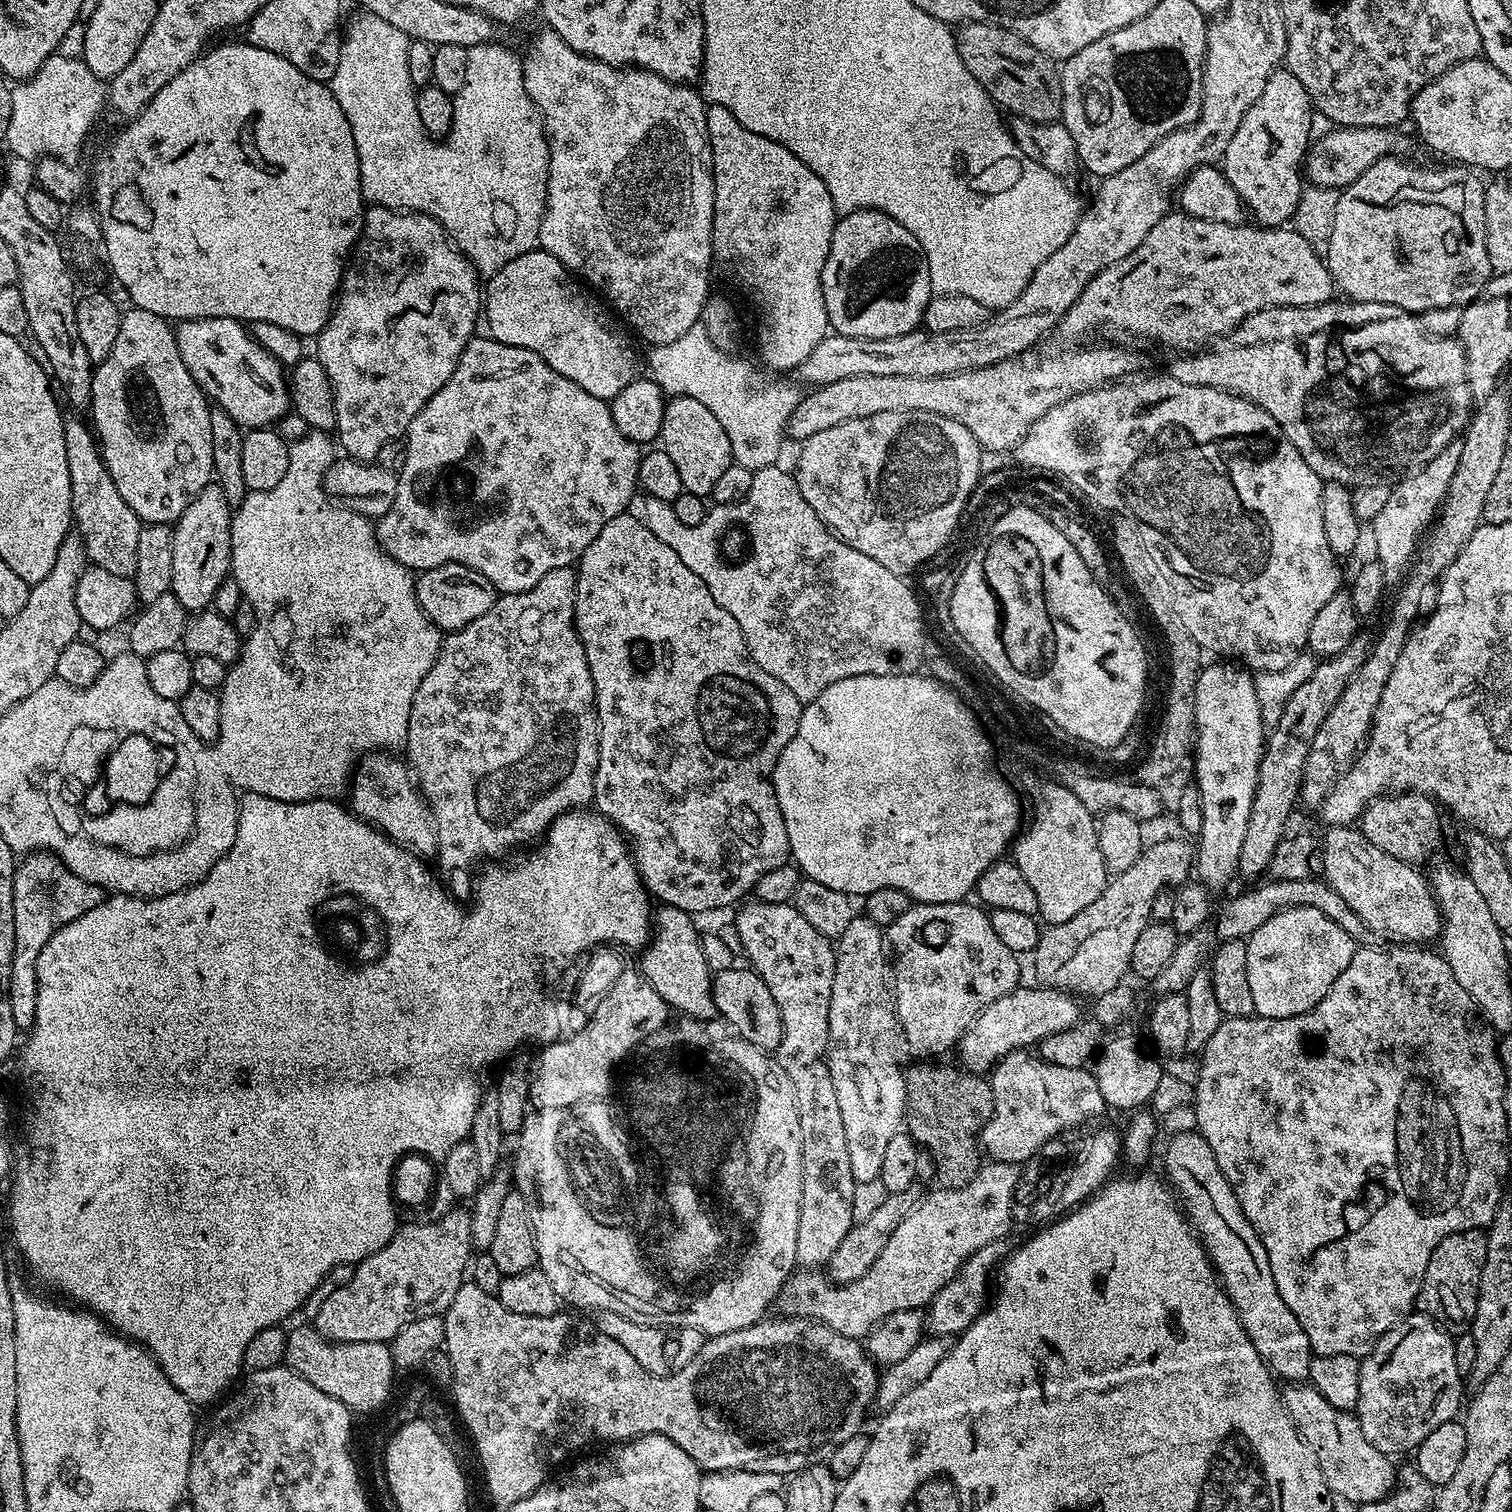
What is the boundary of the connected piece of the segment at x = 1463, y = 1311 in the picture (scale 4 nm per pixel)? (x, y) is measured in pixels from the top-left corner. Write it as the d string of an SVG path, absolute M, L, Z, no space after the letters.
M1479 1228L1462 1230L1458 1234L1450 1234L1450 1238L1442 1238L1434 1254L1430 1254L1430 1266L1426 1266L1426 1278L1422 1278L1416 1308L1449 1334L1467 1333L1472 1327L1478 1310L1478 1282L1486 1262L1487 1241L1487 1231Z

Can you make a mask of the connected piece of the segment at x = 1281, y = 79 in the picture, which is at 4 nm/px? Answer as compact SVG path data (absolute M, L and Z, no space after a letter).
M1281 66L1270 74L1266 90L1258 94L1258 102L1246 110L1238 131L1230 138L1230 146L1226 146L1222 157L1222 171L1230 186L1234 186L1247 215L1251 219L1253 216L1257 225L1265 228L1287 225L1294 210L1298 210L1302 161L1313 139L1313 117L1306 86L1287 67Z

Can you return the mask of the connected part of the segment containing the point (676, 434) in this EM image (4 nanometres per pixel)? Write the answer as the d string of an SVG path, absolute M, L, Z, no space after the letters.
M673 396L665 403L664 421L658 440L678 469L685 492L703 498L711 497L719 476L734 463L730 438L726 438L722 422L718 422L718 418L710 414L710 409L698 402L698 398Z

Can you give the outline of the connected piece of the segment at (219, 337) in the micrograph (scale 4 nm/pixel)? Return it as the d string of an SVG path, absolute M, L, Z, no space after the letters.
M202 318L201 320L182 320L175 325L176 341L178 342L178 354L182 354L182 362L186 362L186 370L190 370L190 374L194 378L194 382L208 397L209 401L215 407L226 410L226 414L230 414L230 418L234 418L234 422L238 422L241 429L251 430L254 428L267 428L275 425L276 421L284 417L285 412L290 408L290 397L288 395L288 376L286 375L285 365L279 364L276 359L271 356L262 346L258 346L258 342L252 339L252 333L241 321L234 318Z

